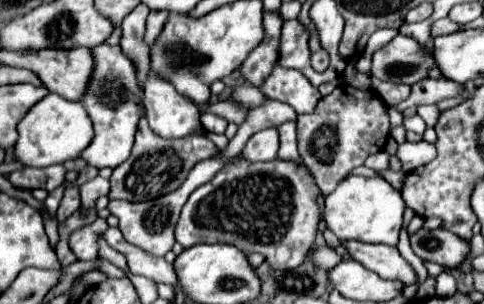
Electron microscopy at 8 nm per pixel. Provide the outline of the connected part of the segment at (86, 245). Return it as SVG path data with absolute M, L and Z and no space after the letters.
M103 219L93 221L91 225L75 231L69 235L69 249L75 253L77 259L89 261L97 259L97 235L107 229L107 223Z

